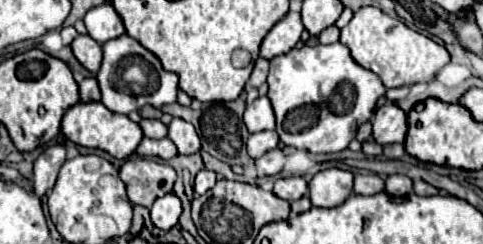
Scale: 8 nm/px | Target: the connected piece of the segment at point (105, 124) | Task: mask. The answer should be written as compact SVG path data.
M80 101L74 107L70 107L62 117L62 133L76 145L88 149L102 149L116 159L130 157L144 137L138 123L130 121L126 115L112 113L102 101L90 101L90 103Z

